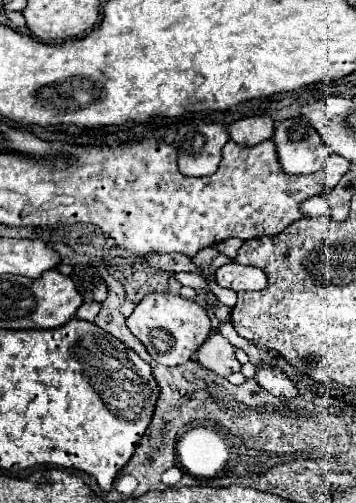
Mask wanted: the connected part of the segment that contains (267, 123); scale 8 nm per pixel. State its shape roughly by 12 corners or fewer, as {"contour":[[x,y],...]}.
{"contour":[[270,116],[240,118],[228,126],[240,146],[272,138]]}

